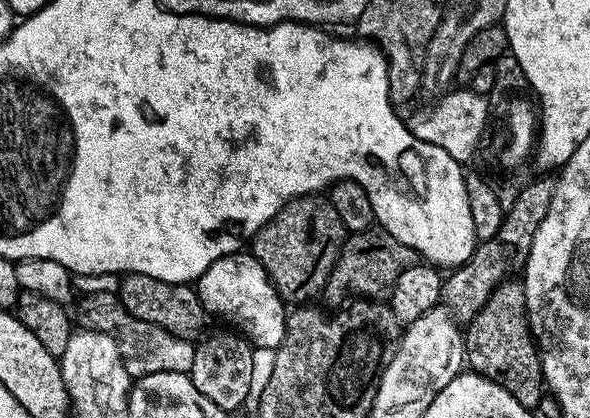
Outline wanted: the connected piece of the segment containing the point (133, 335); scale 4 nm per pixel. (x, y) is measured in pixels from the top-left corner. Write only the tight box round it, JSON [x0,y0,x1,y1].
[83,292,196,379]

